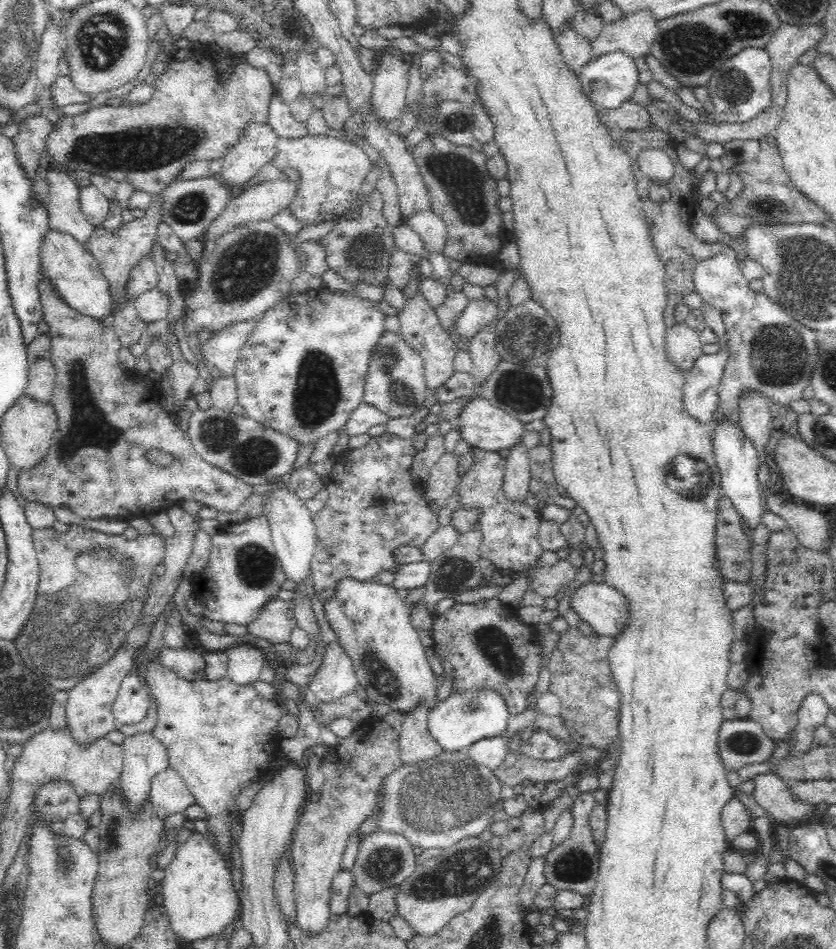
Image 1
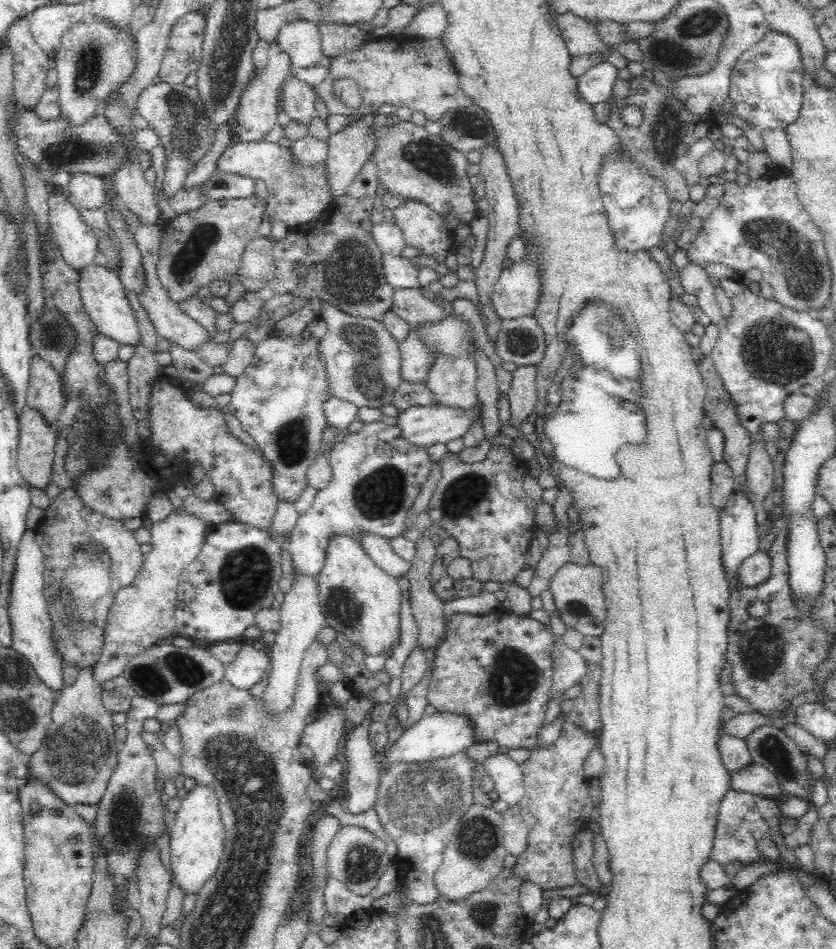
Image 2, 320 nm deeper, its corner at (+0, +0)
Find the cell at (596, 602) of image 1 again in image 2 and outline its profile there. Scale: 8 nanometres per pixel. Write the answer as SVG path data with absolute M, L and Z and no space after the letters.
M566 562L550 578L548 590L553 595L555 615L565 624L565 628L581 632L583 636L600 636L605 627L607 608L603 593L603 574L594 563L586 566L575 562Z

